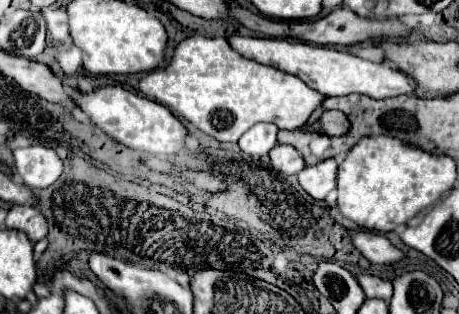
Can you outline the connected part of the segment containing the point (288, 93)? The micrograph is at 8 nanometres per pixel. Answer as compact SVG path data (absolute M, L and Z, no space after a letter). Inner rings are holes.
M202 35L182 39L174 47L170 63L164 69L154 69L144 75L138 91L142 97L162 103L220 143L236 143L260 121L276 123L278 129L300 129L322 99L326 99L296 75L244 59L224 37L208 39Z

